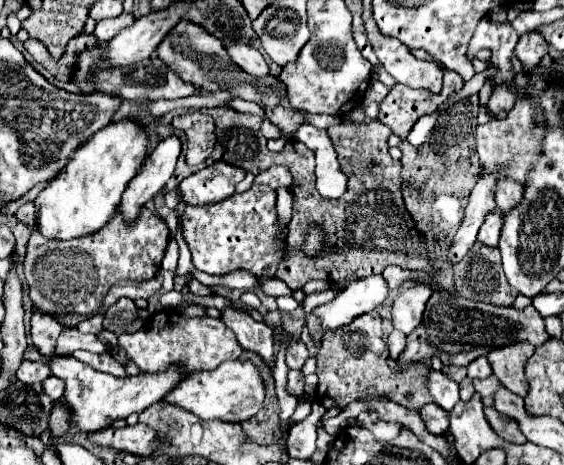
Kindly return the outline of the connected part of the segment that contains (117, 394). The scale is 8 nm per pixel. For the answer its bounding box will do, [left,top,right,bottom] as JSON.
[44,356,188,434]

